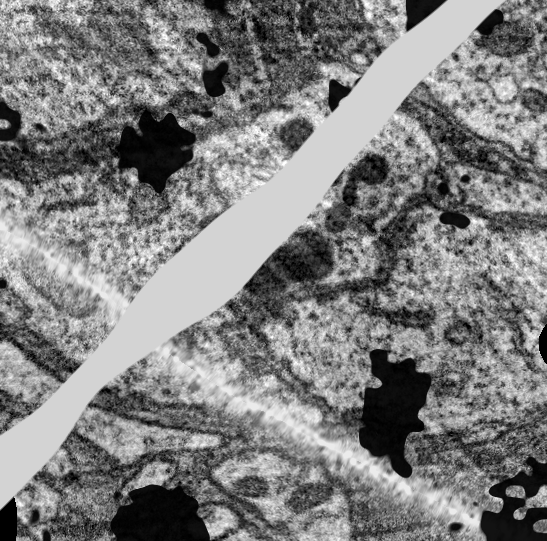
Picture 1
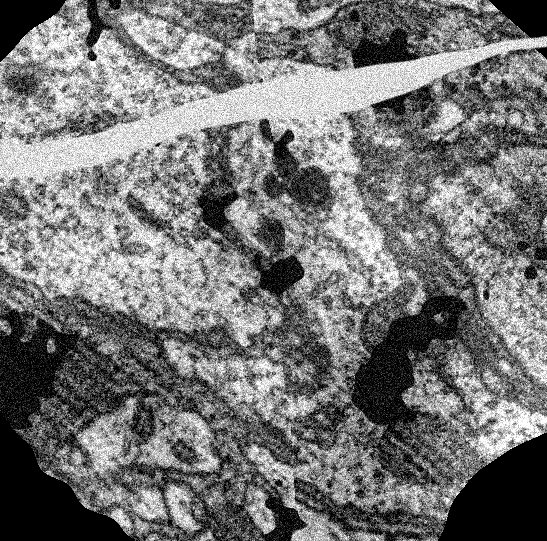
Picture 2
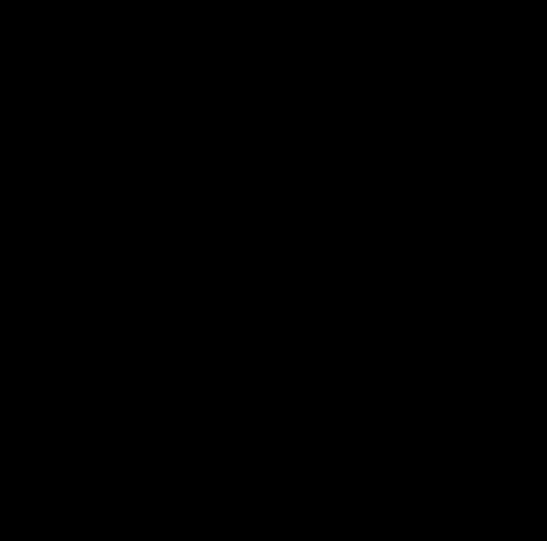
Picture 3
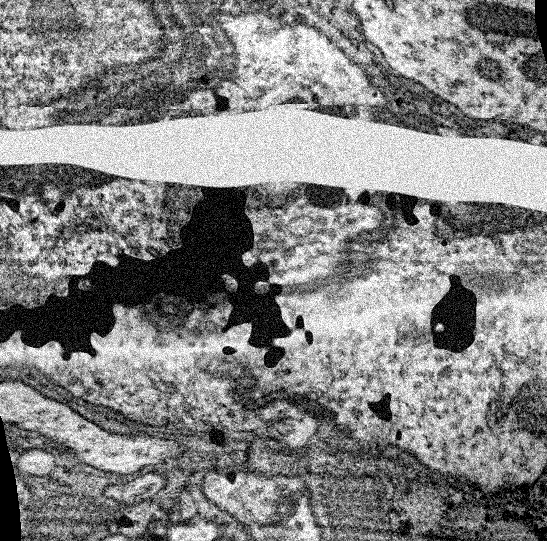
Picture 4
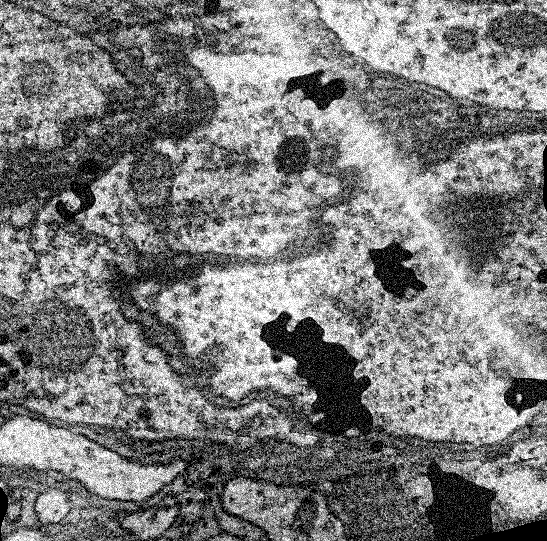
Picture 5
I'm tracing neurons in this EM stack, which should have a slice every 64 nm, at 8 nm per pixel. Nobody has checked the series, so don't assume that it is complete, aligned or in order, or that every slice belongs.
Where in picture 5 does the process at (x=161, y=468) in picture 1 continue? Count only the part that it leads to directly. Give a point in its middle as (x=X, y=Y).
(x=151, y=525)

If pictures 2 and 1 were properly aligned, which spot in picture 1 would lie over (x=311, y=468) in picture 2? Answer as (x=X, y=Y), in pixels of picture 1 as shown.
(x=161, y=395)

